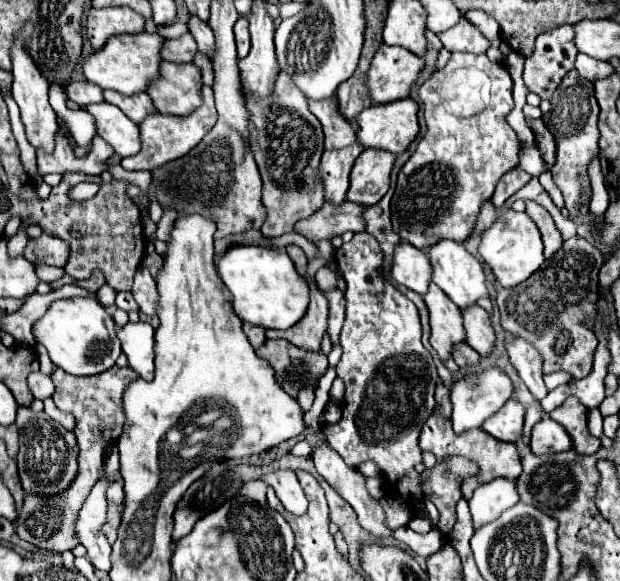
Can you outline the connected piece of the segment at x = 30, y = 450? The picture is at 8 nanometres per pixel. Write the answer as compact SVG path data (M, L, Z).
M30 408L18 410L16 424L20 432L20 452L16 460L22 488L26 490L26 494L56 494L66 490L78 470L78 444L74 434L58 422L50 420L48 414L34 414Z

